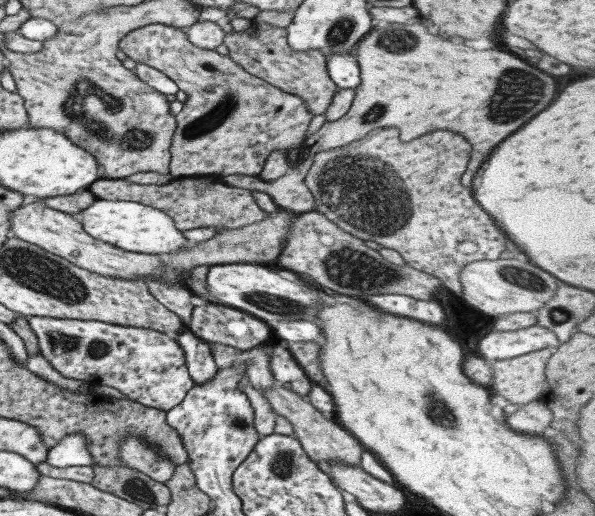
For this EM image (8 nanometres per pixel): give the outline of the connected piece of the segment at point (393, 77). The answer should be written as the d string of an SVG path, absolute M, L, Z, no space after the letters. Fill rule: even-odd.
M395 24L395 40L399 42L401 38L409 38L409 44L407 44L409 54L411 54L411 48L421 52L419 54L421 68L423 68L421 72L417 70L415 62L411 62L409 78L401 80L399 76L405 70L401 70L401 64L395 62L397 56L377 46L379 36L375 34L375 28L371 28L358 40L355 59L361 70L361 84L354 88L354 99L350 107L341 118L324 121L315 133L303 140L298 147L297 167L289 168L283 176L275 180L263 181L257 176L245 175L222 175L219 180L235 188L265 192L278 210L297 214L313 211L314 200L310 190L305 186L304 176L316 152L331 150L359 140L369 132L369 128L393 126L399 130L399 138L403 142L431 130L441 130L441 128L461 134L471 144L473 150L471 150L471 160L467 164L467 170L463 172L460 180L461 184L471 186L475 170L487 158L493 146L501 142L503 138L507 138L513 130L517 130L529 118L533 118L537 112L541 112L553 100L555 80L507 52L471 50L469 46L463 46L463 44L451 44L449 40L445 40L445 37L438 38L427 33L421 24L409 24L409 26ZM405 80L407 82L411 80L411 84L423 84L423 86L435 86L433 80L437 80L437 94L429 94L429 90L415 88L407 84ZM365 116L373 116L373 120L365 120Z

